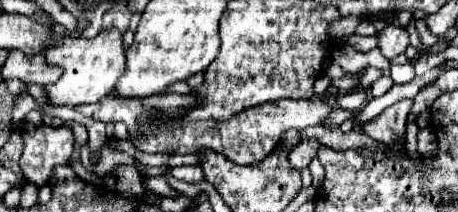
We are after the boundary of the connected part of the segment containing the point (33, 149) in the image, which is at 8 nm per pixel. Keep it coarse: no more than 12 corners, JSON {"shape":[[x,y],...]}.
{"shape":[[24,122],[22,174],[42,188],[74,148],[68,126]]}

